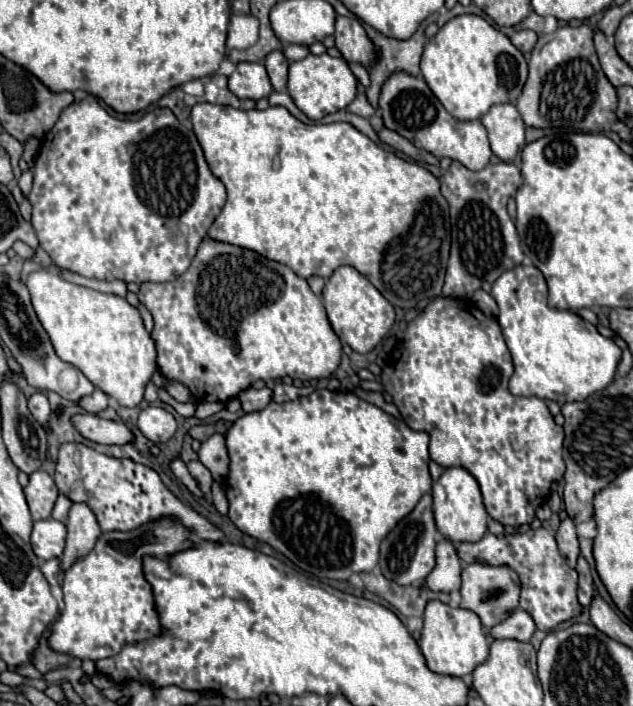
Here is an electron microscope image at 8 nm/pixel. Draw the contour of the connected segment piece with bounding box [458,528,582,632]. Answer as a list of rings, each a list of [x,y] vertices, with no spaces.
[[[548,528],[528,530],[526,534],[516,536],[494,536],[486,534],[480,542],[462,542],[458,556],[466,564],[504,564],[510,566],[522,582],[520,608],[524,608],[532,618],[538,630],[550,632],[560,622],[578,618],[582,614],[582,604],[578,602],[578,572],[568,568],[564,556],[558,552],[554,532]]]

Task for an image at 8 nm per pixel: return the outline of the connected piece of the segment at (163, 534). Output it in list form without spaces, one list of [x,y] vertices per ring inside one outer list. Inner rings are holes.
[[[170,516],[150,520],[132,532],[102,532],[90,554],[64,572],[66,608],[52,626],[50,646],[80,660],[102,660],[116,656],[124,644],[138,644],[156,636],[160,618],[156,616],[152,586],[144,580],[144,556],[160,556],[164,560],[164,556],[188,548],[188,544],[194,544],[192,536],[180,524],[172,524]]]

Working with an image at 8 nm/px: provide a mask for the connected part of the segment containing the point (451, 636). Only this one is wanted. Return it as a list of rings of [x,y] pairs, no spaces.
[[[430,600],[426,604],[424,628],[418,644],[426,658],[428,668],[438,674],[450,674],[462,678],[488,658],[488,640],[482,632],[480,618],[474,612],[468,612],[464,608],[452,608],[440,600]]]

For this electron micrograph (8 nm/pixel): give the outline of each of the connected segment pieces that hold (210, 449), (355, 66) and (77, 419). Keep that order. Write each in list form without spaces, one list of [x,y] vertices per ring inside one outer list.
[[[212,434],[206,442],[202,442],[198,450],[200,462],[212,472],[216,482],[224,482],[228,476],[228,446],[224,434]]]
[[[348,62],[350,69],[356,76],[357,80],[365,87],[370,86],[369,74],[361,64]]]
[[[76,414],[72,418],[76,430],[98,444],[116,444],[116,446],[124,446],[134,442],[134,434],[132,430],[124,424],[124,422],[116,422],[116,420],[104,420],[96,414]]]

